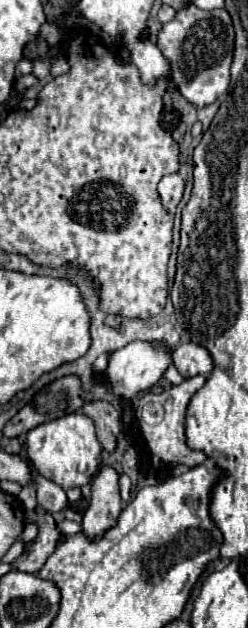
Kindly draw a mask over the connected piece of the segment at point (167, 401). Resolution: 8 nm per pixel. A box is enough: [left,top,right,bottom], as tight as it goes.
[140,374,208,468]

